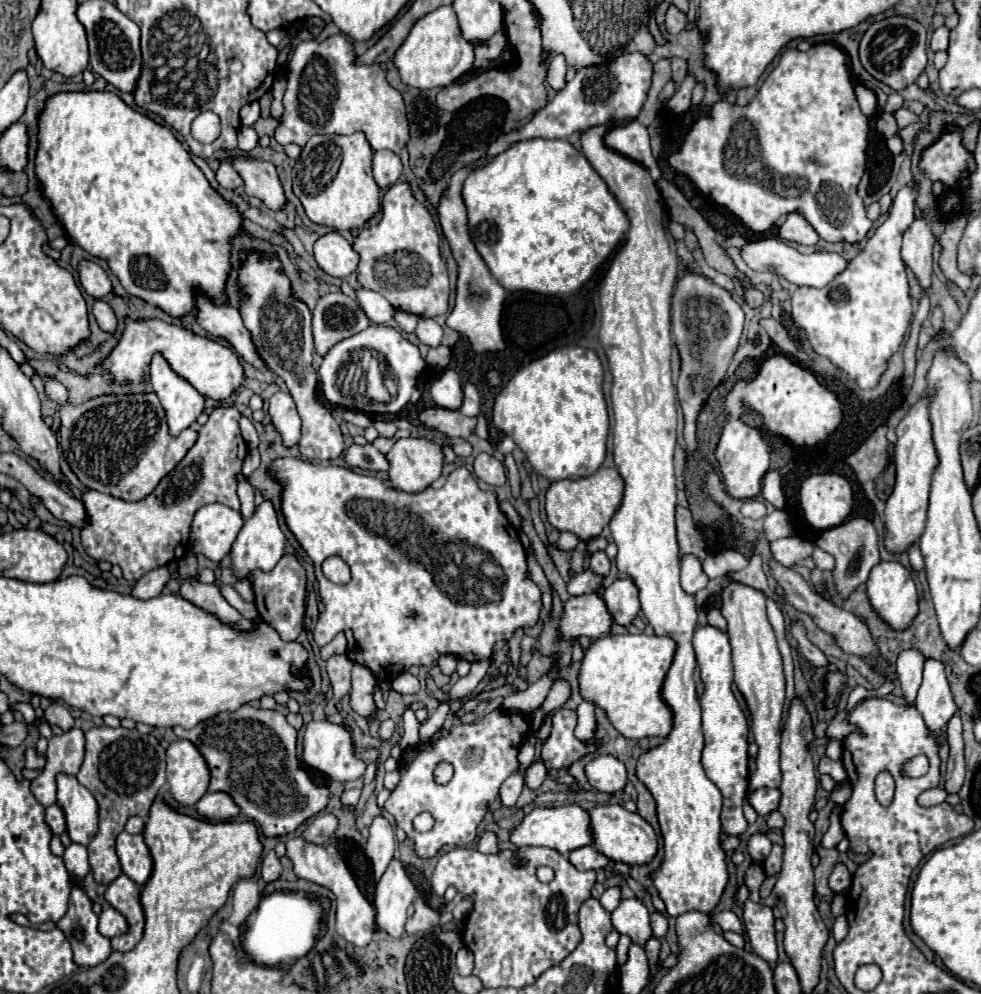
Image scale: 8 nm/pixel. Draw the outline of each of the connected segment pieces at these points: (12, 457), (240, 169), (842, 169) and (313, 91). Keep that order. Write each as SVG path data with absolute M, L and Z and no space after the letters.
M6 454L2 470L16 478L32 496L36 496L56 518L66 520L72 526L84 528L88 524L88 514L84 510L84 504L64 492L56 482L48 482L42 478L30 462L16 454Z
M230 156L226 162L232 162L236 166L236 172L242 176L248 196L260 198L272 210L284 208L286 196L280 188L280 180L272 162L256 160L252 156Z
M816 44L812 46L808 52L798 52L798 50L786 50L780 56L778 66L770 72L770 76L764 80L762 88L758 90L758 94L752 98L750 104L746 106L738 106L738 104L730 104L728 100L720 100L712 106L710 116L702 116L698 118L690 132L684 136L682 146L670 154L670 164L672 168L676 168L678 172L686 174L706 196L710 196L714 202L718 202L720 206L726 206L730 212L734 212L750 230L754 232L764 232L768 230L778 216L788 214L788 212L798 212L802 214L818 232L818 236L826 242L860 242L868 230L872 228L872 220L866 216L866 206L862 202L862 198L858 196L858 182L860 176L864 174L864 166L866 166L866 146L868 146L868 118L860 112L856 96L854 96L854 88L850 82L850 74L846 68L846 56L844 52L834 46L834 44Z
M330 36L324 42L302 42L294 50L294 58L288 64L288 88L284 94L284 114L278 120L278 128L274 132L274 138L278 144L298 144L304 146L312 136L316 134L354 134L354 132L364 132L372 150L392 150L394 154L400 154L402 148L410 142L410 124L406 118L406 106L402 94L392 88L386 80L386 72L382 70L380 64L372 66L356 66L352 64L356 58L352 50L352 42L342 36Z

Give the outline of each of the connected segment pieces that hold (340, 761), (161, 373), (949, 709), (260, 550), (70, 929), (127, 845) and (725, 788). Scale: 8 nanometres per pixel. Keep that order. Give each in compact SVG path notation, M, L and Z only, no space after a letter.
M312 720L310 724L306 724L306 732L304 732L304 752L302 758L308 766L328 774L332 780L340 780L340 782L348 782L348 780L356 780L364 774L366 764L352 752L352 740L348 732L340 732L340 724L332 724L328 720L316 722Z
M154 354L150 362L150 378L152 388L166 410L170 432L178 434L194 424L204 410L204 396L190 382L184 382L184 378L178 376L162 354Z
M926 658L924 662L924 680L918 690L914 706L924 716L926 726L940 740L940 728L948 724L950 716L956 710L954 696L950 692L950 684L946 680L944 664L934 658Z
M264 500L252 518L248 518L232 546L232 568L234 568L234 574L240 578L240 580L246 580L248 578L248 572L254 570L254 568L260 568L260 570L272 570L276 566L276 562L284 556L284 546L286 546L286 538L284 538L284 532L280 530L280 524L278 524L278 514L274 510L274 504L272 500Z
M72 888L68 912L56 922L56 926L66 934L68 942L72 944L74 962L78 966L90 968L110 956L110 940L98 932L98 916L92 912L92 902L82 892L82 888Z
M120 832L116 838L116 854L120 858L122 872L128 874L136 884L146 884L152 872L152 858L140 834L132 836L128 832Z
M712 624L698 626L694 630L692 640L696 660L702 672L702 680L706 684L702 704L702 728L704 728L704 750L702 750L702 766L706 776L720 788L724 796L722 806L722 832L730 836L740 836L746 830L746 818L742 814L744 798L748 792L748 722L744 712L740 710L730 686L732 686L732 662L730 662L730 642L728 634Z

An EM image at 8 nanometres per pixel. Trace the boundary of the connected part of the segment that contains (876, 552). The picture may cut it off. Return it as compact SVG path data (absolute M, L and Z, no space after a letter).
M858 516L840 526L828 528L820 534L816 544L822 550L834 554L834 558L836 558L834 582L836 582L836 588L842 592L842 596L848 596L854 588L858 588L862 582L866 582L872 566L876 566L880 562L880 538L878 538L874 524L868 518Z

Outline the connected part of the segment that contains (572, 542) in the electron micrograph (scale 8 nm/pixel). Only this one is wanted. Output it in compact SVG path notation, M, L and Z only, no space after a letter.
M562 532L562 534L560 534L560 540L558 540L558 548L560 548L560 550L572 550L572 548L576 548L578 542L580 542L580 540L578 540L576 534L572 534L572 532Z

